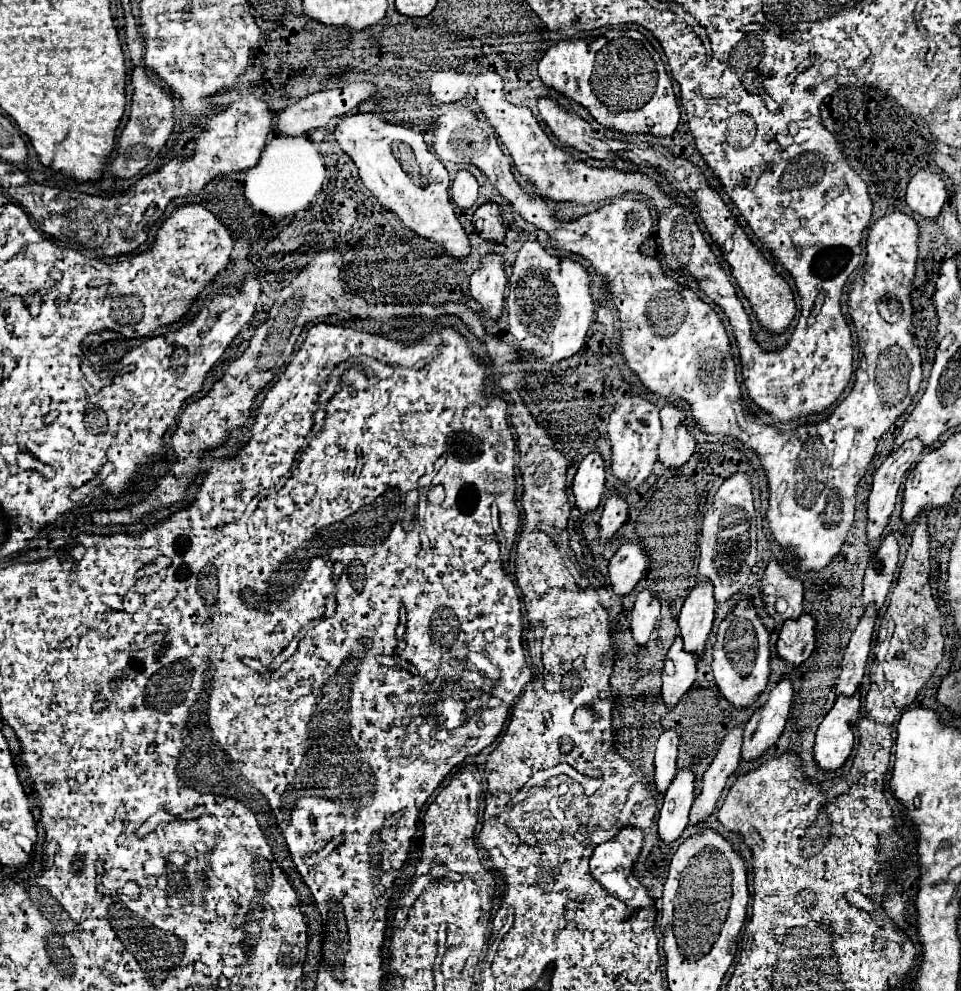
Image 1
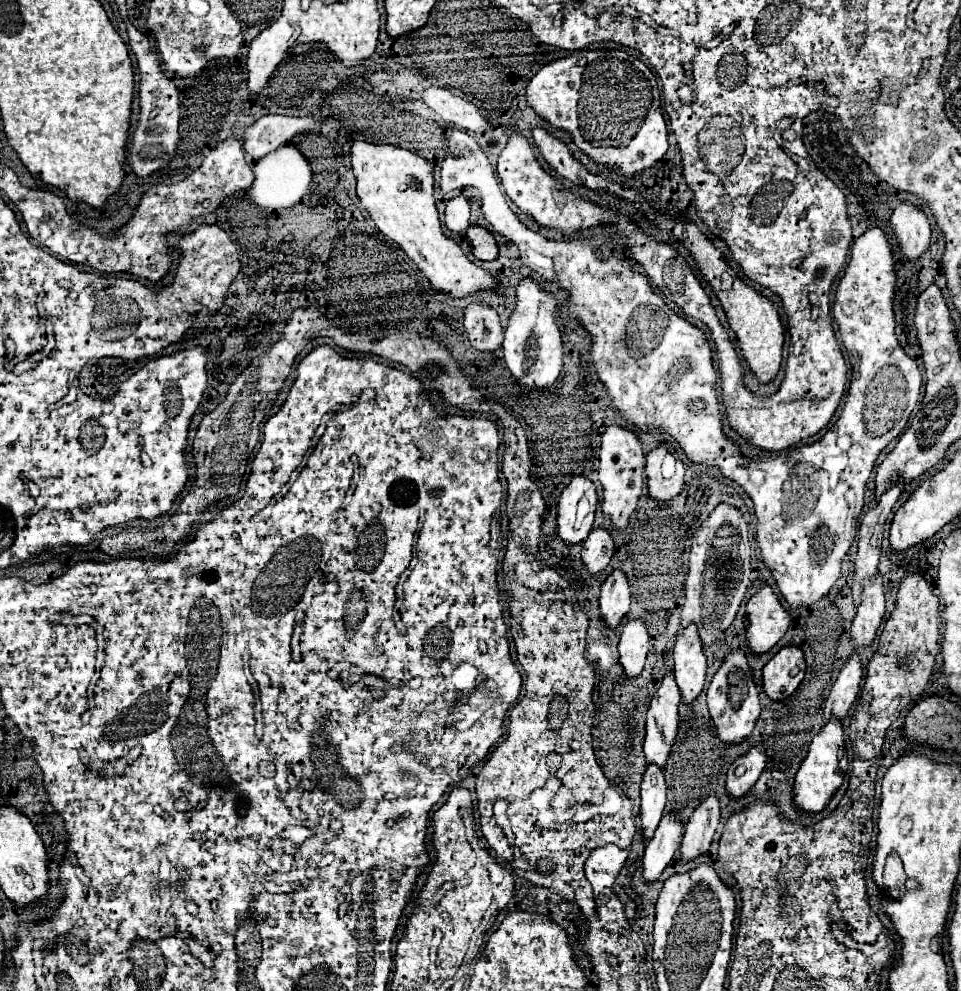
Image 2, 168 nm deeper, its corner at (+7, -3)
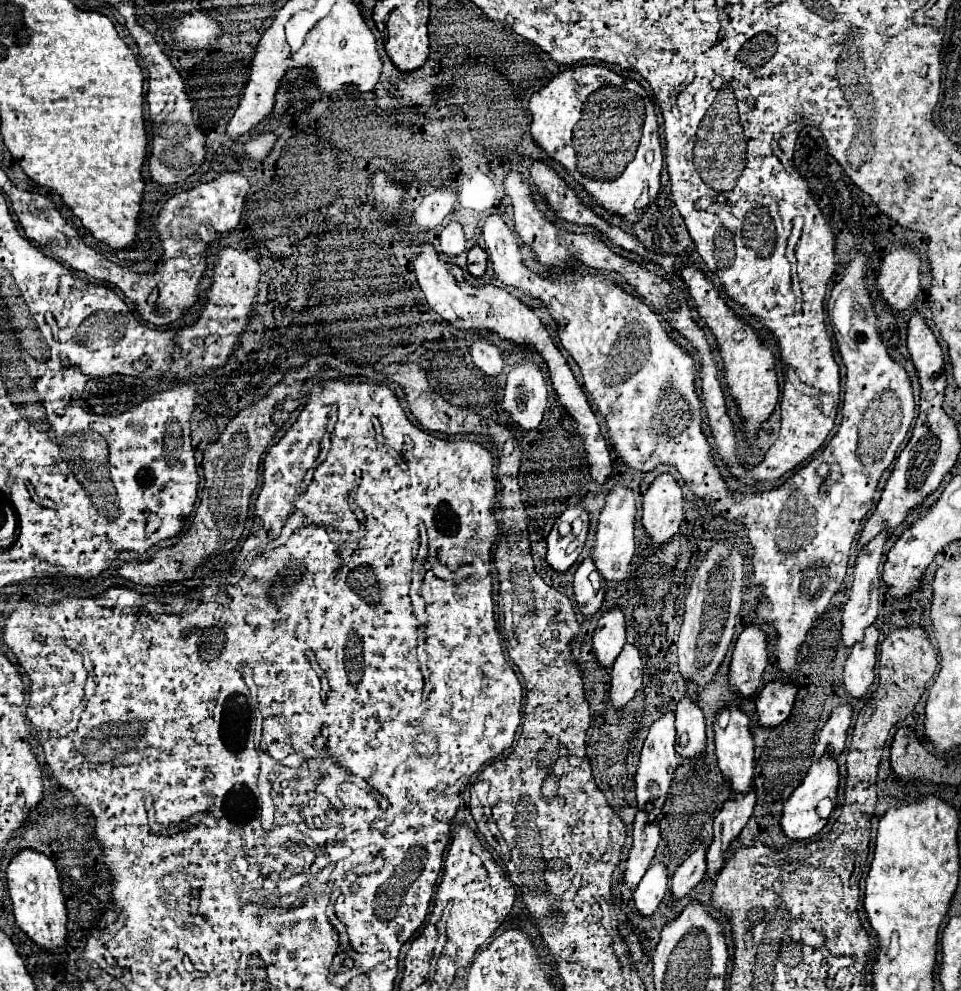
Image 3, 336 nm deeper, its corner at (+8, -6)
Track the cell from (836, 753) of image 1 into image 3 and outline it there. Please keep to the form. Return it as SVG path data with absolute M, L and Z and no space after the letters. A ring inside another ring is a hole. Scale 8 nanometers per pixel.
M823 755L819 761L815 761L811 765L811 771L807 773L807 777L803 779L803 783L791 793L791 797L785 801L783 805L783 813L781 813L781 829L789 839L809 839L813 835L817 835L823 827L825 821L821 821L817 817L817 803L821 799L831 799L835 801L837 797L837 785L839 785L839 769L837 769L837 761L833 761L829 755Z

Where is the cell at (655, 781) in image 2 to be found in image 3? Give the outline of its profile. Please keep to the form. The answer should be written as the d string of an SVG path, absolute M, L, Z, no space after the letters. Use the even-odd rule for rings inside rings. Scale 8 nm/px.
M639 811L633 823L633 845L629 849L627 867L623 873L623 883L627 889L635 889L649 869L655 849L659 845L659 827L655 823L647 823L647 813Z

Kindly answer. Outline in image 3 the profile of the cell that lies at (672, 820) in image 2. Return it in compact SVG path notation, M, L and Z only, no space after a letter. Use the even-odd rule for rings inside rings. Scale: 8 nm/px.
M651 863L649 871L643 875L643 881L633 893L637 911L643 917L651 917L667 891L667 869L661 863Z

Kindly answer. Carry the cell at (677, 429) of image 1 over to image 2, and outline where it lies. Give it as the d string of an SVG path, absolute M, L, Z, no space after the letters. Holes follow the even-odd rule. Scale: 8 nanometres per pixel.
M660 442L646 456L646 478L648 494L654 500L670 500L684 488L684 462L668 450L666 442Z

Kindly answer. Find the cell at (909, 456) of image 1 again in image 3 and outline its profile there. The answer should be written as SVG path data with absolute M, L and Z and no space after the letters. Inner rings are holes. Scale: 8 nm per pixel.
M881 533L879 537L875 537L865 549L865 553L861 553L857 557L855 563L855 579L853 579L853 589L849 595L849 601L843 609L843 621L841 621L841 641L843 645L849 649L853 643L859 643L863 639L863 631L867 627L871 627L877 619L877 609L879 609L879 563L883 557L883 547L885 547L885 535Z

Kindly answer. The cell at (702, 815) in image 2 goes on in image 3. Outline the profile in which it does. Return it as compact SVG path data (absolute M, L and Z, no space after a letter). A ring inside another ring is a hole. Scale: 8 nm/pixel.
M697 849L675 871L673 881L671 881L671 899L673 901L683 899L703 879L703 875L705 875L705 853L707 853L707 849Z

